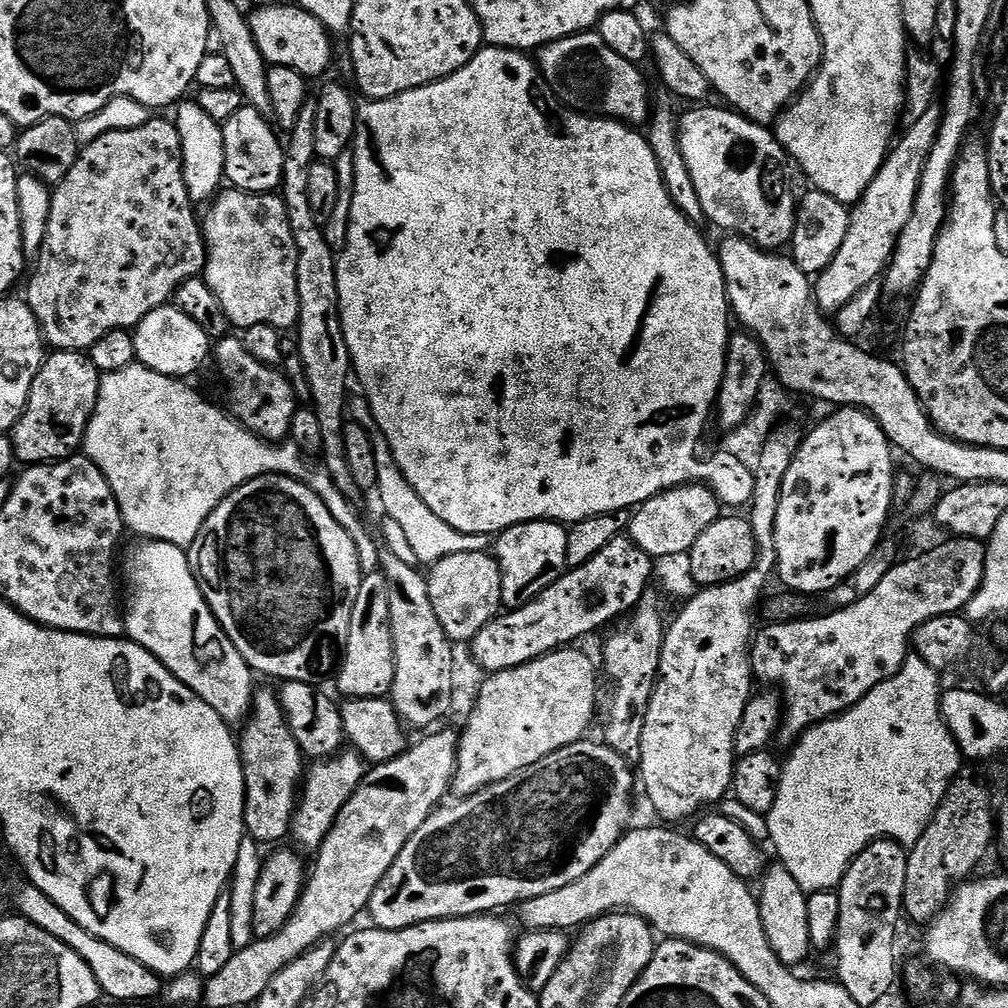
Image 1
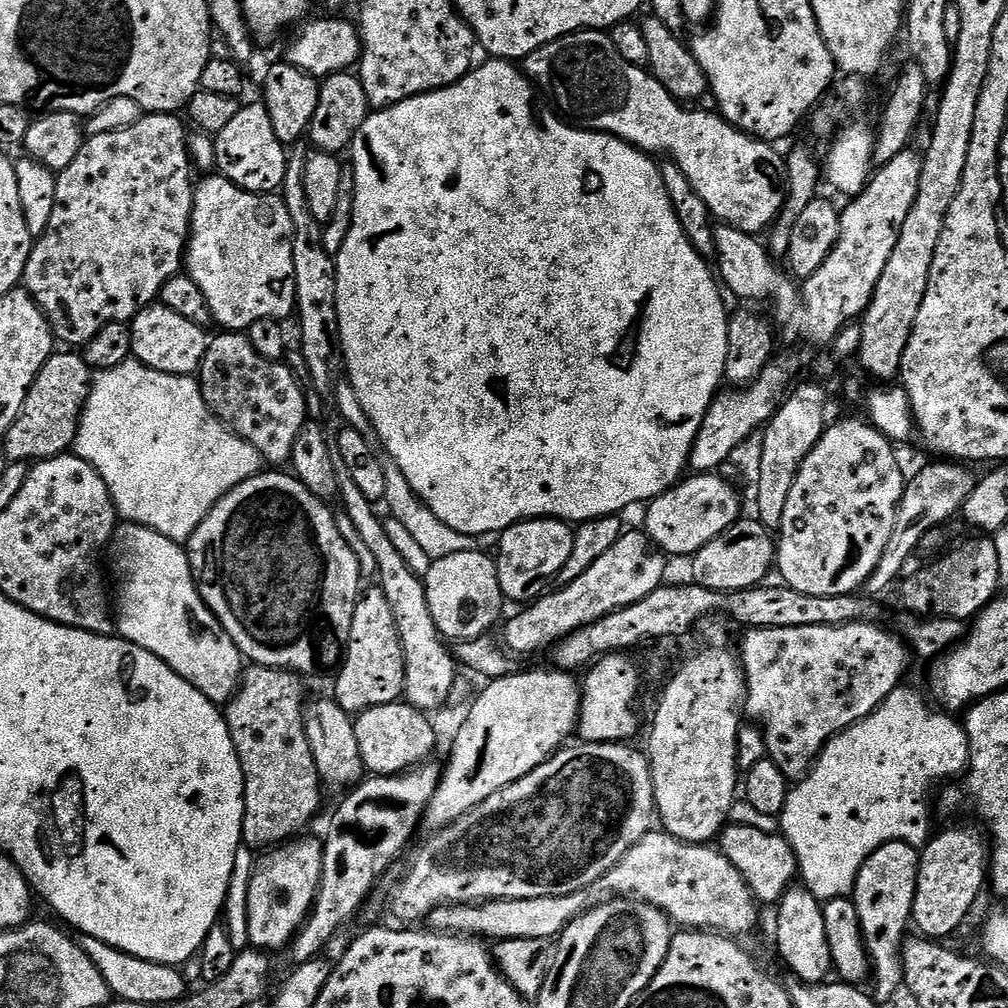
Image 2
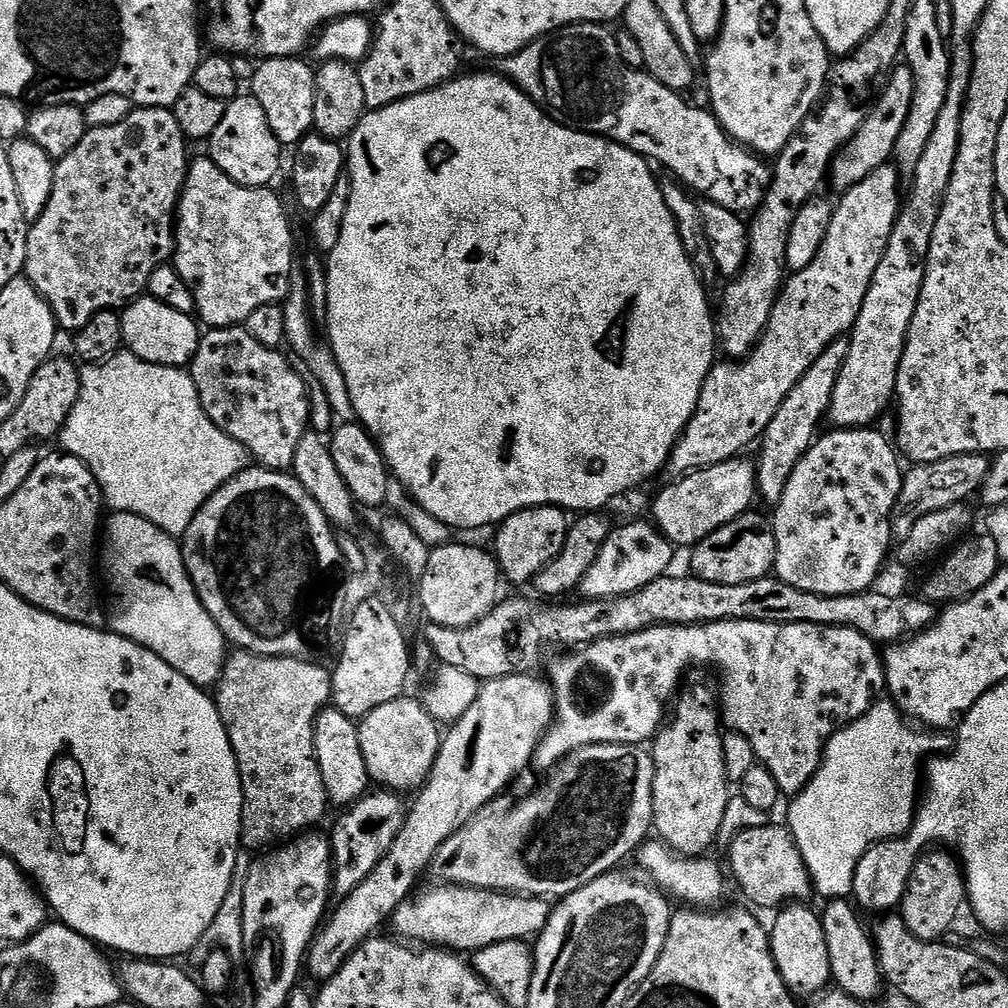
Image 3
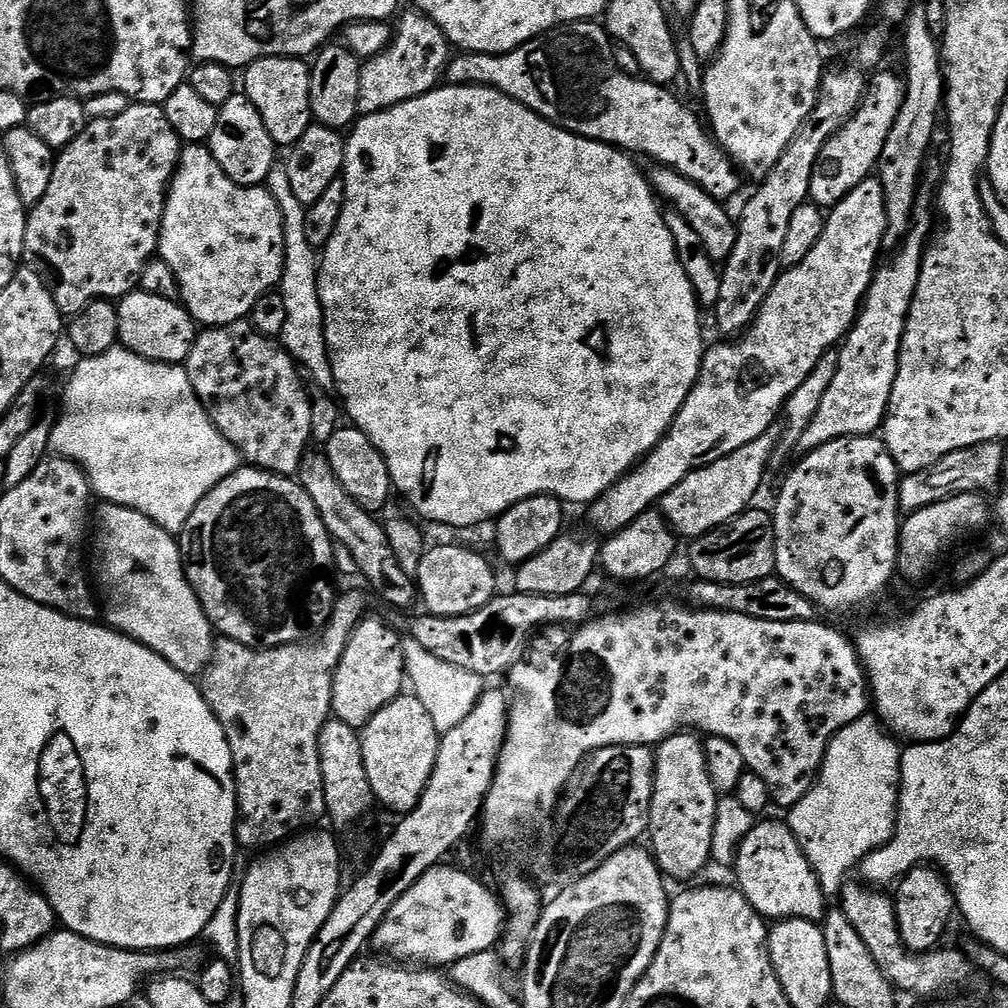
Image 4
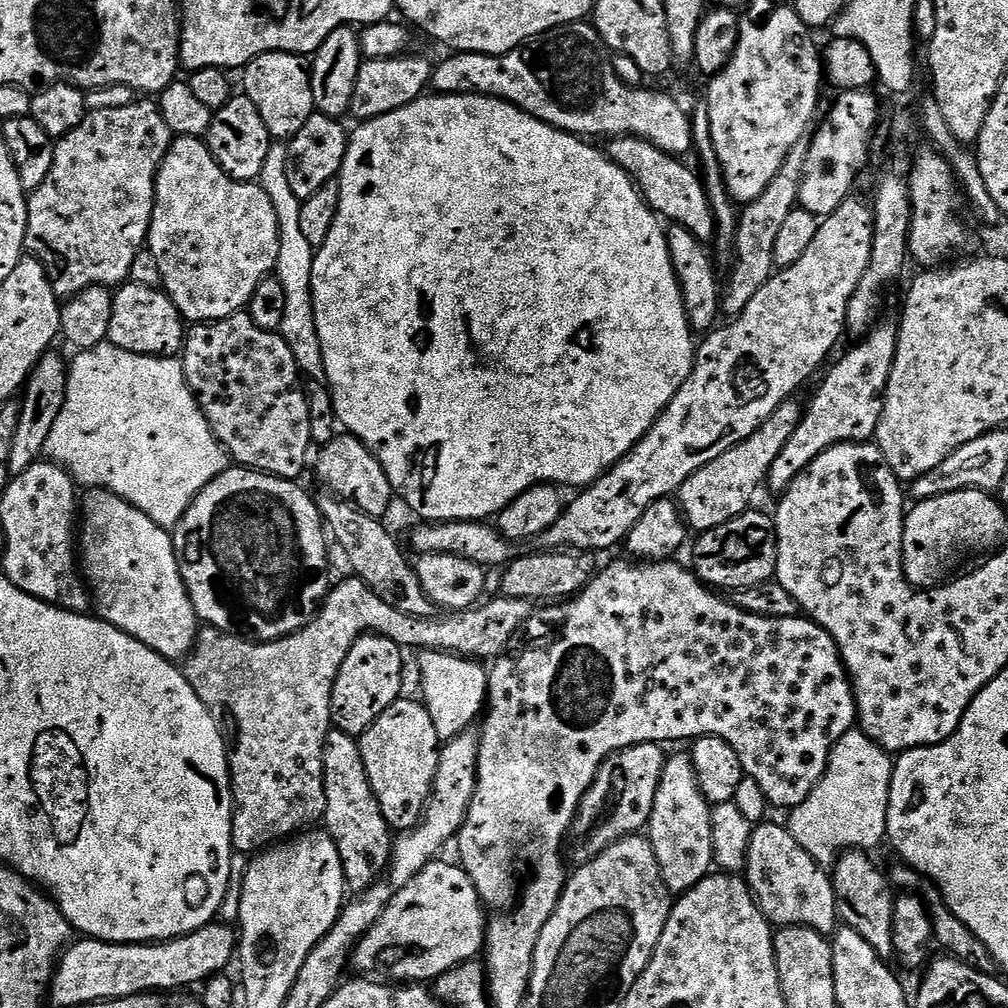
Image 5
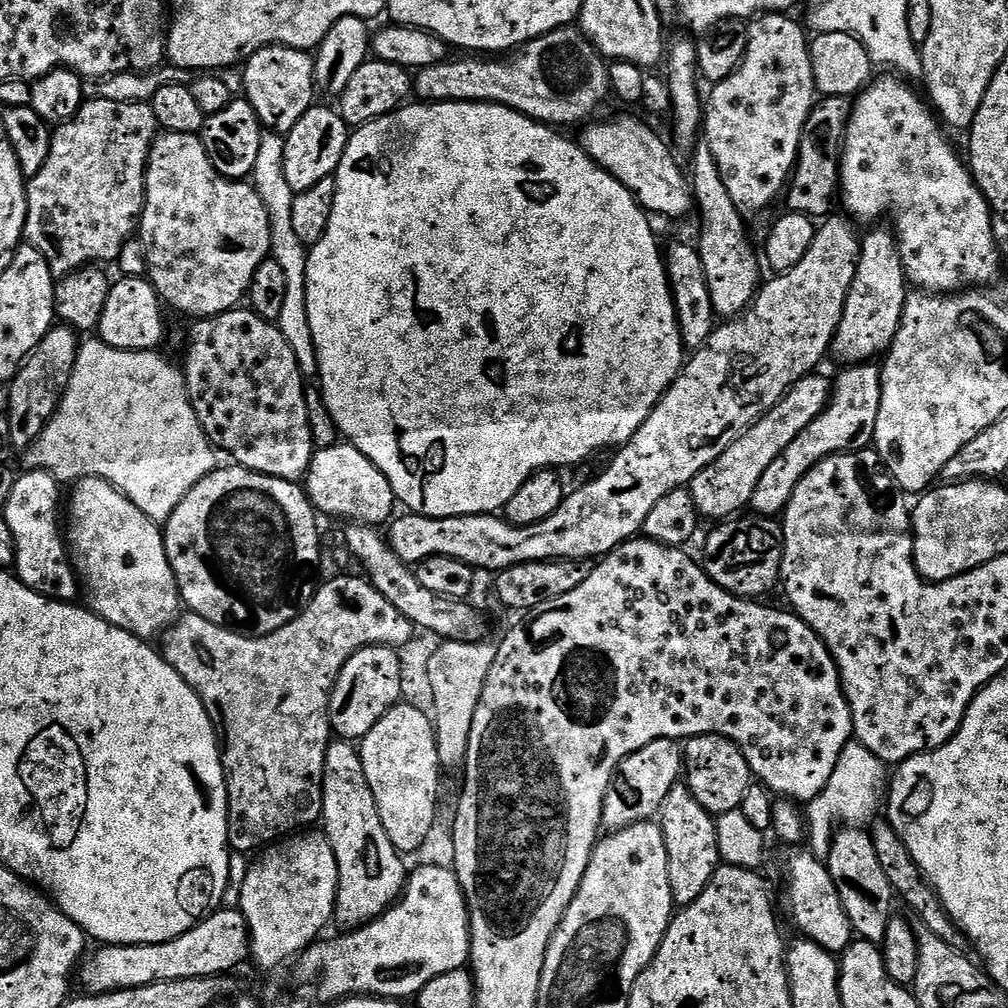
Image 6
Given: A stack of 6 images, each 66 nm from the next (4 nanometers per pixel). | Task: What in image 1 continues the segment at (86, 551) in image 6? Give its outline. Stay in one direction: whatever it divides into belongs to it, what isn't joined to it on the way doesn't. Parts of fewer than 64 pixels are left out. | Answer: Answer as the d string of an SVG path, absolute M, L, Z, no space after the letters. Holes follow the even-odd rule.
M141 539L136 542L124 556L122 592L123 595L124 592L128 595L128 604L126 600L122 608L127 639L154 654L154 658L162 661L170 670L170 674L174 674L174 678L178 678L194 694L198 694L198 698L202 698L206 706L213 708L225 724L239 725L252 707L254 673L242 658L242 654L238 654L234 642L230 642L230 638L224 633L222 626L216 621L215 614L205 602L196 575L188 565L188 552L161 540Z

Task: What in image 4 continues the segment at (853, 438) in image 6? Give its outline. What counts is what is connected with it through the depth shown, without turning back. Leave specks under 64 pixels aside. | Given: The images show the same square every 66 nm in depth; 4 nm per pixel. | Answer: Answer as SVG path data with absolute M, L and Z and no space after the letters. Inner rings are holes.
M927 190L917 192L912 228L899 248L889 255L892 257L888 261L885 259L872 277L872 285L864 297L856 322L839 349L838 371L834 373L834 379L830 381L814 418L810 418L810 426L806 426L802 434L798 445L801 453L818 450L818 446L826 446L826 442L834 442L838 438L871 436L881 431L884 416L888 413L890 394L894 390L894 378L898 378L904 327L914 302L914 290L918 286L924 253L930 244L932 216L934 220L933 193L931 196Z

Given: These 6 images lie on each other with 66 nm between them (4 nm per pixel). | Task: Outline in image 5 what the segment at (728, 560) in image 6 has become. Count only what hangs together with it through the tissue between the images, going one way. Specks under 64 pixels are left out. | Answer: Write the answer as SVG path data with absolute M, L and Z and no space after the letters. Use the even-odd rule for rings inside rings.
M749 510L738 518L726 522L709 532L701 532L695 537L692 548L691 567L705 584L713 589L728 588L739 590L758 586L773 579L778 562L778 538L776 521L764 512Z

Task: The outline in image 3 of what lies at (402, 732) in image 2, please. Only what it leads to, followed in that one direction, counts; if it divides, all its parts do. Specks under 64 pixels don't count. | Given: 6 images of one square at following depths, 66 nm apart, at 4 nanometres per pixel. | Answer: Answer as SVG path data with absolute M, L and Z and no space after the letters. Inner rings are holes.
M403 696L386 702L363 717L358 727L368 776L375 785L398 794L423 787L440 752L442 732L419 699Z

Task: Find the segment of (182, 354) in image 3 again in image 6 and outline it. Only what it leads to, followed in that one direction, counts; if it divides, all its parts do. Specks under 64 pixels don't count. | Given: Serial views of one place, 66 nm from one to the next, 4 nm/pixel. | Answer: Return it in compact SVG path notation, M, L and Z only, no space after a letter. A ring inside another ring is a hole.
M120 276L112 284L106 298L106 310L100 319L99 339L127 352L151 352L159 349L164 340L165 305L154 290L152 281L144 276Z

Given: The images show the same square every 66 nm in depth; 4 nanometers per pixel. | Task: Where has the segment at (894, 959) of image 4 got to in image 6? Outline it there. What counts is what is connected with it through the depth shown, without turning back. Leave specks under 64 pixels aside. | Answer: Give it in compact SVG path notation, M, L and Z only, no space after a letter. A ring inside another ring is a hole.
M860 826L841 827L832 837L826 863L834 886L838 886L838 898L842 898L842 910L846 910L846 918L850 918L853 933L861 940L883 945L886 926L894 915L894 893L878 863L878 854L874 854L871 835Z

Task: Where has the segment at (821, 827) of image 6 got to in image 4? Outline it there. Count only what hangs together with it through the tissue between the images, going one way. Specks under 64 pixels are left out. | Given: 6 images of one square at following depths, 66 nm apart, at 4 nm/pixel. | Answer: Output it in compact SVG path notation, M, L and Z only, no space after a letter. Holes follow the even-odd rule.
M865 714L858 717L832 739L824 755L820 775L816 777L816 784L806 794L806 798L799 800L787 813L786 823L802 846L826 894L839 893L849 879L848 871L888 843L895 834L896 811L900 809L901 755L902 748L897 737L889 734L875 715Z

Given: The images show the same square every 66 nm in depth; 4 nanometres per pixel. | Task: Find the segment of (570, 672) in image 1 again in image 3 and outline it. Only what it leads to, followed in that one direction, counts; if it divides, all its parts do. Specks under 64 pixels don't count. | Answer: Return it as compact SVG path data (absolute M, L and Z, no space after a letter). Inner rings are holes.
M517 674L514 676L507 676L506 678L487 681L487 683L481 687L478 698L474 702L474 706L470 706L470 710L466 710L466 714L462 714L462 718L457 720L455 724L447 729L446 735L440 741L440 752L437 754L436 761L433 762L432 772L429 774L427 780L425 780L423 787L415 793L415 796L417 795L416 801L414 801L413 804L410 804L410 807L407 809L402 830L398 834L398 838L394 838L394 846L390 846L390 850L384 855L382 862L378 862L378 866L374 866L372 873L369 874L369 876L367 876L350 895L343 897L343 899L339 901L340 905L337 906L336 913L333 914L332 912L331 915L327 917L323 927L316 932L315 939L312 941L311 947L307 951L306 972L309 972L317 982L323 982L330 979L331 976L348 961L350 954L358 945L364 943L364 941L369 939L373 934L381 931L380 923L382 923L383 920L385 923L385 921L391 917L392 913L396 911L397 906L399 906L403 900L408 899L413 893L414 888L412 888L412 886L415 884L416 879L419 878L423 870L425 872L429 867L434 854L439 850L442 842L444 842L446 838L454 835L461 824L465 824L478 810L482 810L487 804L490 804L493 800L497 799L497 797L503 793L500 791L515 778L516 774L523 768L524 763L526 763L527 760L529 763L536 745L540 743L540 737L548 731L548 727L552 724L554 719L554 700L550 695L549 685L545 683L545 681L543 684L542 681L535 680L534 677L535 675L532 674Z

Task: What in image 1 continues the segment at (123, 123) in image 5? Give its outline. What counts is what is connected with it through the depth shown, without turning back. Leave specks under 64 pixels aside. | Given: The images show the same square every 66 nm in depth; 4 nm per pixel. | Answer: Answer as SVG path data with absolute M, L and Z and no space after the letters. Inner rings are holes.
M150 118L142 126L130 130L114 130L102 134L102 138L94 138L94 142L83 145L77 156L70 174L61 184L55 185L50 206L50 218L46 226L46 238L42 242L39 252L35 253L36 269L28 280L26 299L40 323L40 332L44 336L44 343L49 349L61 352L87 353L89 348L110 334L110 330L127 328L134 330L150 310L165 307L173 299L178 286L190 278L200 276L204 270L206 259L206 245L201 221L198 219L197 209L192 203L190 194L186 190L184 171L182 170L182 138L178 134L175 123L171 119L156 120Z

